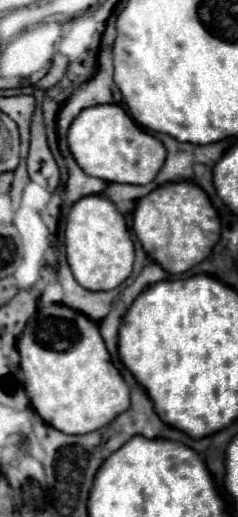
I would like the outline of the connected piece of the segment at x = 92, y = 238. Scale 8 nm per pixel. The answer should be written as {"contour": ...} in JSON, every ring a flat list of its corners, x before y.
{"contour":[[85,196,77,200,67,214,65,228,65,246,67,262,73,270,73,276,87,290,111,290,117,288,133,270,133,242,127,232,125,218,105,196]]}

